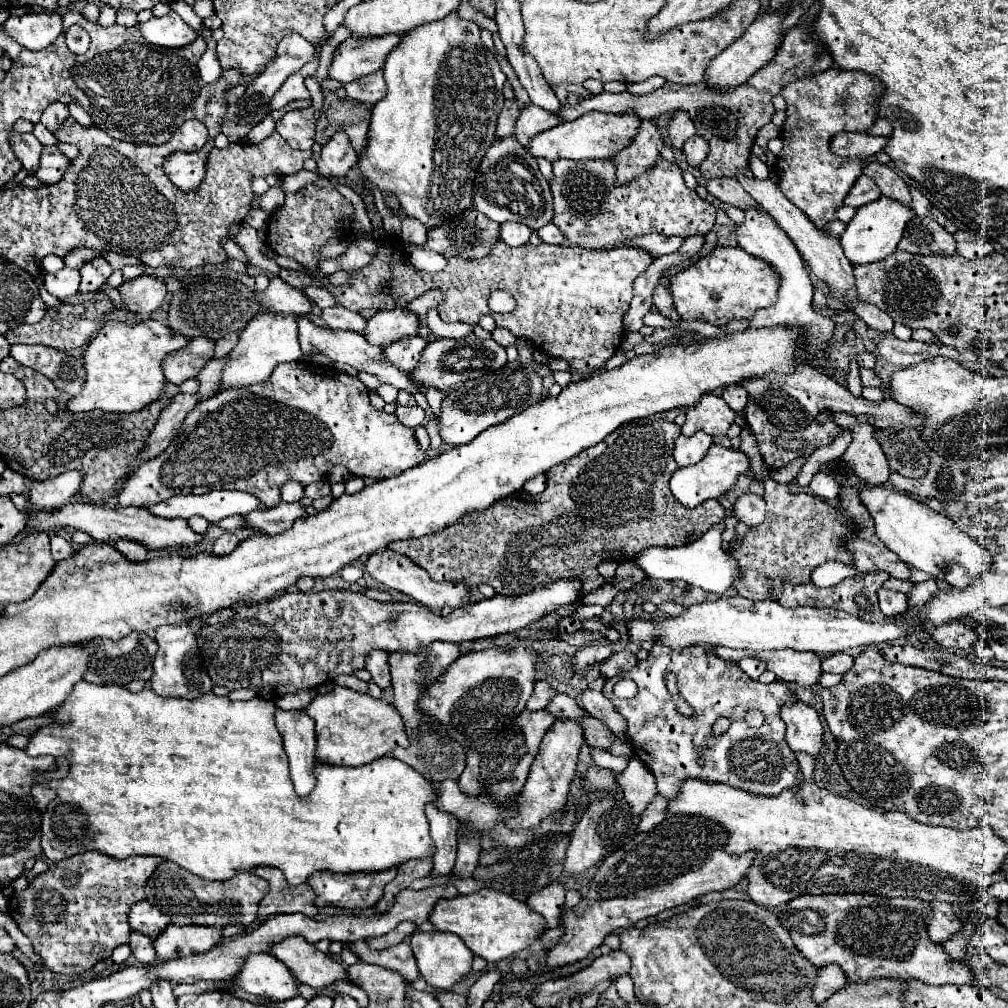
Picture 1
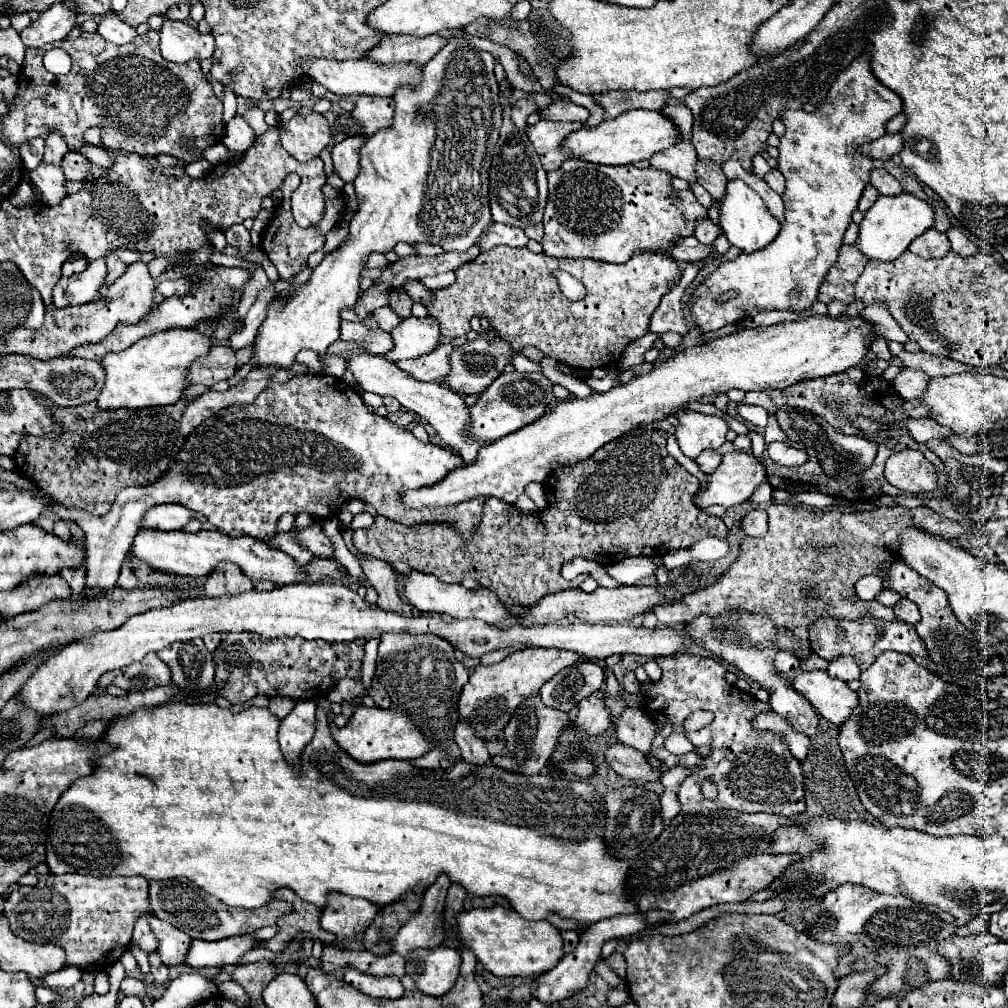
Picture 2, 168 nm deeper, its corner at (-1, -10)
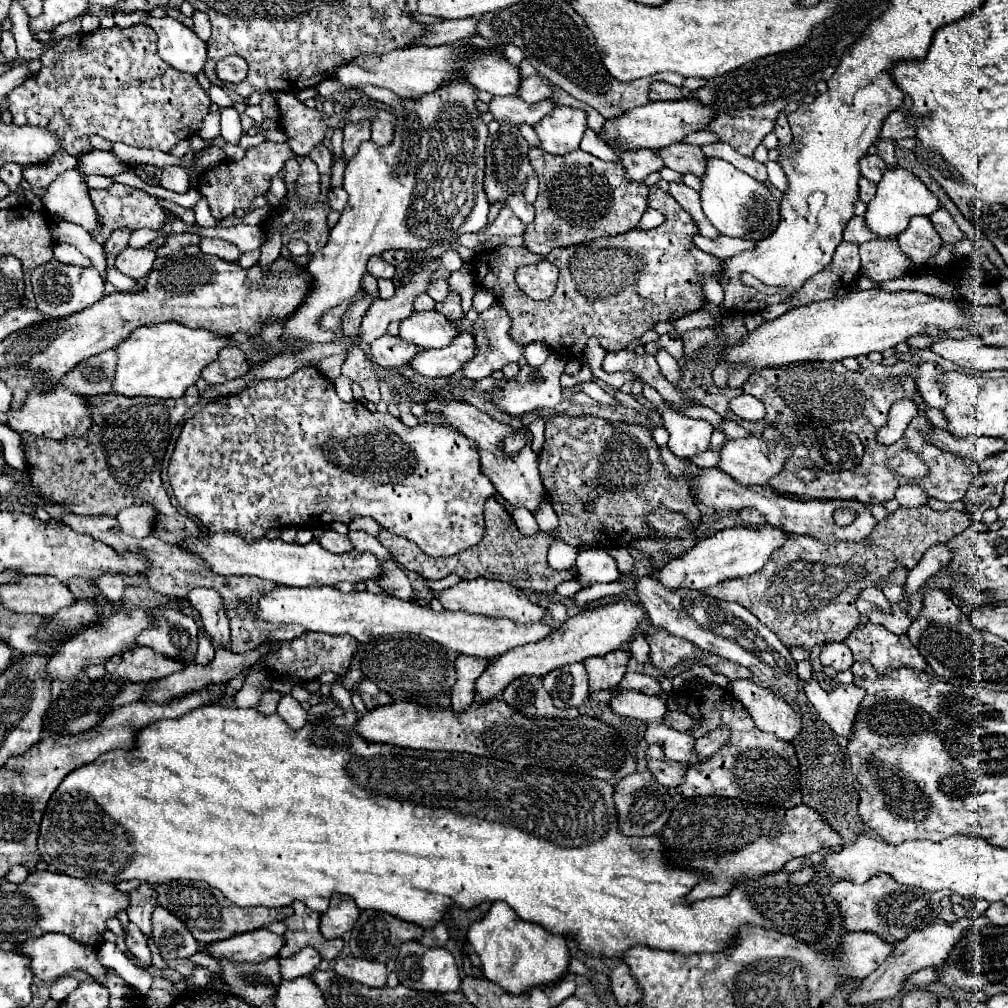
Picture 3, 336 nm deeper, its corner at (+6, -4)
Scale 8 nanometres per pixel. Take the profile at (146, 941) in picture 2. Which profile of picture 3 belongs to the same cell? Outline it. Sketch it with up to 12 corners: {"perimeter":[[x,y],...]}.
{"perimeter":[[142,882],[128,892],[126,912],[144,936],[152,932],[150,916],[156,890]]}

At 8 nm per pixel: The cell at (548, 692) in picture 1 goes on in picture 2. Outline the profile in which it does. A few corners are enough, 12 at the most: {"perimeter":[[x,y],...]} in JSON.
{"perimeter":[[581,660],[541,686],[545,706],[569,712],[603,688],[603,668]]}

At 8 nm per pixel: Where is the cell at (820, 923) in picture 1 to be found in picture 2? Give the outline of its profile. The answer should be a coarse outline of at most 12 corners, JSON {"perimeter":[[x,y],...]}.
{"perimeter":[[853,884],[803,912],[823,944],[847,946],[835,976],[885,968],[867,994],[901,996],[907,964],[951,978],[937,944],[955,918]]}

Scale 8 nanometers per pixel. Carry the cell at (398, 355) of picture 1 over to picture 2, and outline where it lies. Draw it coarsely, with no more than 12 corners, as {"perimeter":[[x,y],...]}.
{"perimeter":[[453,344],[399,360],[399,368],[423,382],[443,382]]}

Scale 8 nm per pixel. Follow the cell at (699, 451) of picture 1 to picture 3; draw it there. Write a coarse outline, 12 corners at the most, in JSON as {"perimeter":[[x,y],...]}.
{"perimeter":[[706,450],[692,458],[696,466],[712,468],[720,462],[718,450]]}

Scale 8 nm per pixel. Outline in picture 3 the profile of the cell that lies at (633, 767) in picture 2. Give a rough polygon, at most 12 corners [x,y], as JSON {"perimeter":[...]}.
{"perimeter":[[656,744],[646,752],[648,770],[668,788],[684,784],[686,766],[668,760]]}

